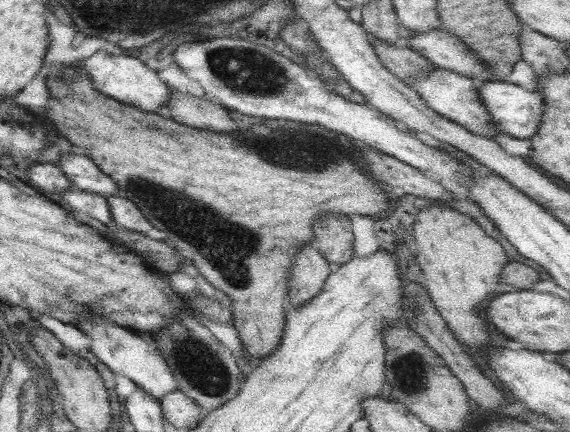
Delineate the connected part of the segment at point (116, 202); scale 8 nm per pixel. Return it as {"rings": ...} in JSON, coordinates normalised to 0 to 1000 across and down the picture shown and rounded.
{"rings":[[[188,454],[195,519],[226,530],[230,537],[254,542],[267,521],[253,505],[240,477],[225,461],[209,454]]]}

